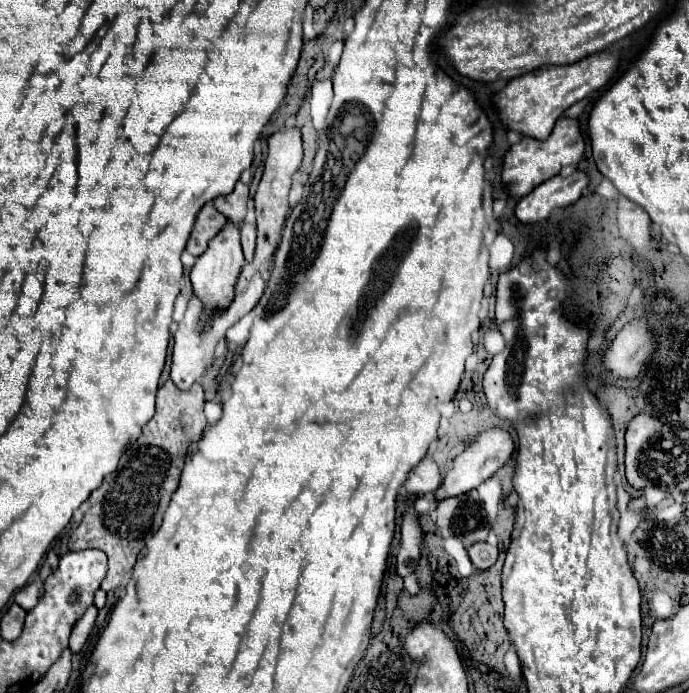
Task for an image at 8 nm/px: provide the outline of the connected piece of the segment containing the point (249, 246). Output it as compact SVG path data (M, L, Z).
M241 223L241 245L243 245L245 259L251 261L253 251L255 251L255 225Z

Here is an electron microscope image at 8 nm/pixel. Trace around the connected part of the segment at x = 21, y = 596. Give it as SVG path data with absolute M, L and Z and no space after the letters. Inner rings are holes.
M37 579L37 581L25 585L23 589L17 591L17 595L15 595L15 603L19 603L25 611L29 611L29 609L33 609L33 607L39 603L41 595L43 595L43 581Z

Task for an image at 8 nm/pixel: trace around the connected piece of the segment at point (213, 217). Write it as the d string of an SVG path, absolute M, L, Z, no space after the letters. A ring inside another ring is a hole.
M211 203L203 205L199 215L197 215L197 223L191 231L191 237L187 241L187 251L195 257L203 255L209 241L219 233L219 229L225 225L225 215L221 215Z

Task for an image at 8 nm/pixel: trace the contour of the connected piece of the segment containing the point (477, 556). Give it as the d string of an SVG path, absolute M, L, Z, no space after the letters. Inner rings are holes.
M475 543L473 547L469 547L467 553L469 553L471 561L475 563L475 567L487 569L487 567L491 567L497 561L499 549L495 545L489 545L489 543Z

